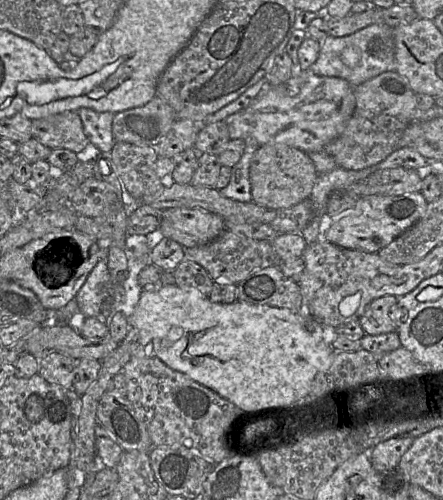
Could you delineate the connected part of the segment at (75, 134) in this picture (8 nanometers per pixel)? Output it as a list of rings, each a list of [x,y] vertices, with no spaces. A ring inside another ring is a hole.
[[[63,112],[32,121],[32,134],[51,150],[67,149],[80,153],[90,143],[77,112]]]

